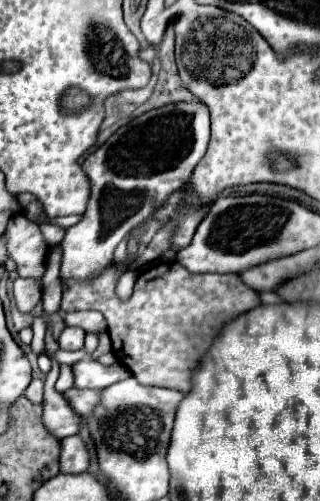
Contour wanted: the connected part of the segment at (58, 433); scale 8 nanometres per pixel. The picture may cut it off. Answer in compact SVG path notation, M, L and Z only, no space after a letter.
M56 360L52 361L52 368L46 376L44 386L44 410L42 410L42 424L50 434L54 434L58 440L78 434L80 416L68 406L66 398L54 390L54 382L59 376L60 366Z

